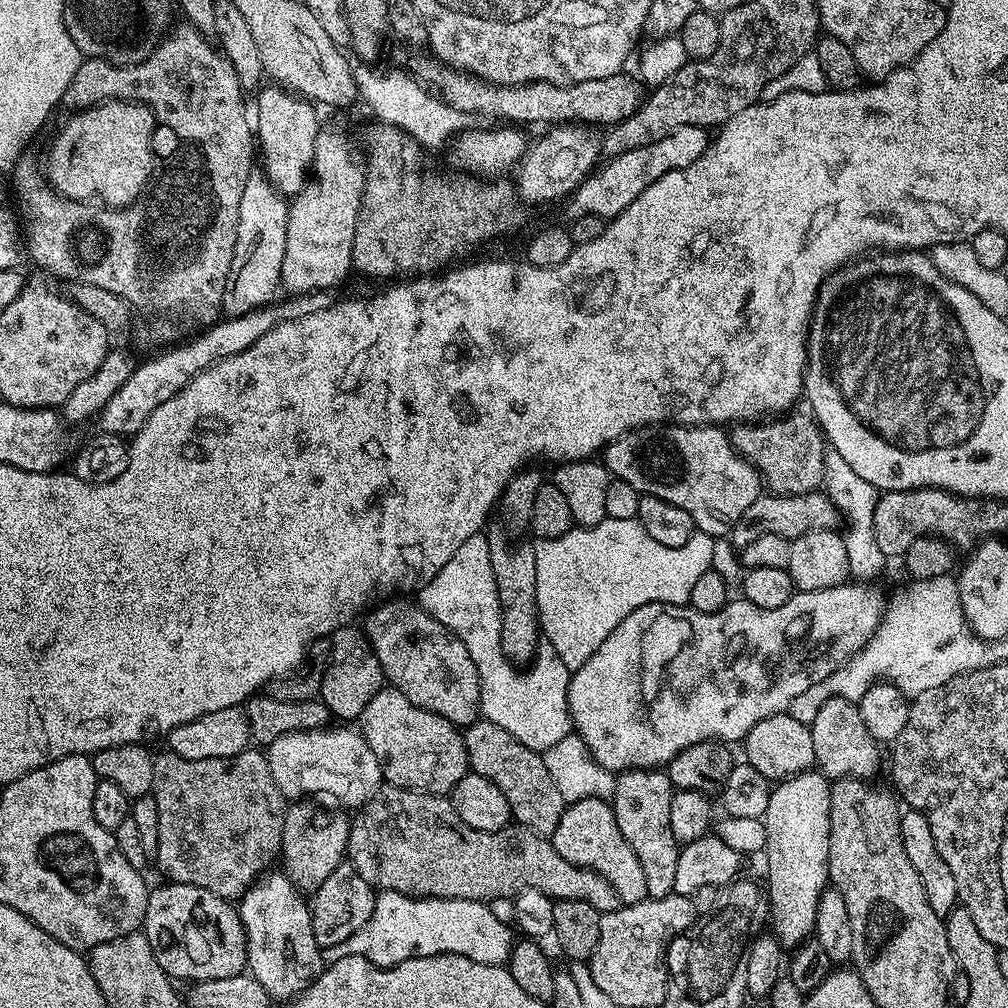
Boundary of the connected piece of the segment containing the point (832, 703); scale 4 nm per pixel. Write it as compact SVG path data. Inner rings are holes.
M830 696L810 727L814 738L815 767L829 781L873 779L872 775L880 768L881 745L872 737L870 730L866 730L866 722L862 722L862 714L853 701Z

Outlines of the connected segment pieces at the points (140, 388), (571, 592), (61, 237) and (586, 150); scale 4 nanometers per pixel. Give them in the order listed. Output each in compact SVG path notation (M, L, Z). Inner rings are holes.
M311 292L309 296L292 296L284 299L288 300L282 301L283 299L281 299L275 306L258 308L255 312L233 315L231 317L233 320L221 319L203 334L197 335L196 340L192 343L192 349L185 348L180 342L172 349L169 347L167 350L145 359L148 360L145 364L137 363L136 369L118 390L118 394L114 394L114 398L110 398L110 402L106 402L106 406L101 410L98 417L99 431L121 438L135 436L138 430L142 430L146 418L150 418L150 414L154 414L154 410L158 410L158 406L162 406L162 402L170 402L170 398L174 398L174 394L181 392L197 374L206 371L210 365L254 346L254 342L258 342L258 338L262 338L270 330L274 330L284 320L306 318L308 314L322 311L330 304L330 296L326 292Z
M614 518L593 528L574 526L562 538L539 541L535 549L536 562L548 562L548 582L562 582L562 598L578 598L578 626L582 626L583 637L599 637L602 642L637 606L689 603L698 578L713 567L716 544L713 537L697 530L686 546L661 546L646 534L639 520Z
M21 158L10 176L14 192L24 192L24 204L28 208L44 208L36 212L36 220L48 220L48 224L32 224L32 249L27 251L30 260L40 268L53 272L56 276L65 276L68 282L74 281L74 254L70 251L70 234L85 212L85 205L78 200L66 200L53 190L40 168L29 158Z
M561 124L549 127L545 136L529 143L527 152L514 172L514 192L519 199L521 196L525 200L525 205L542 204L550 200L563 201L571 197L576 187L597 167L602 156L602 144L599 139L592 140L587 131L589 129L584 126Z

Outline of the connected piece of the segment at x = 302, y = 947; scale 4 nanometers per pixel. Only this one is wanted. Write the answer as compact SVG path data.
M269 871L240 897L240 921L246 934L247 971L273 1001L291 1001L306 991L326 967L312 929L312 909L305 893L292 885L287 871Z

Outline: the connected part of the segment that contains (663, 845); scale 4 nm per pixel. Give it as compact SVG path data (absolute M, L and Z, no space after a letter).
M630 768L617 775L616 789L610 801L618 830L622 830L622 838L626 838L626 843L630 845L630 850L634 850L642 866L649 900L666 898L674 893L674 877L682 845L674 838L674 830L670 830L670 798L673 791L667 771Z

